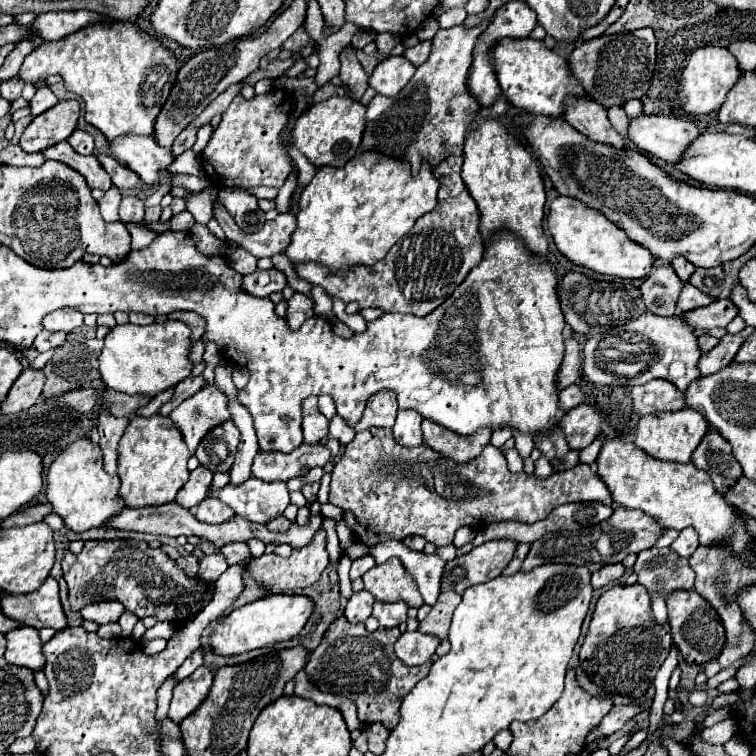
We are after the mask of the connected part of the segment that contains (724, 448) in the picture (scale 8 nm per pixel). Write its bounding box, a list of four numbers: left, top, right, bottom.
[691,430,743,496]

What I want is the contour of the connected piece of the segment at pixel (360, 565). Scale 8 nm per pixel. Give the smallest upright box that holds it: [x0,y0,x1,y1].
[349,554,375,582]

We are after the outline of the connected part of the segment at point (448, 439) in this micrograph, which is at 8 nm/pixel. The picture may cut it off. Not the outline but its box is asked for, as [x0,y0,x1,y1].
[423,420,491,462]

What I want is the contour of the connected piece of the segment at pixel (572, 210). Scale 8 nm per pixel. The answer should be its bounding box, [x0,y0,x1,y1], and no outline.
[547,196,653,278]

